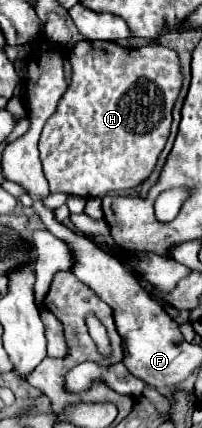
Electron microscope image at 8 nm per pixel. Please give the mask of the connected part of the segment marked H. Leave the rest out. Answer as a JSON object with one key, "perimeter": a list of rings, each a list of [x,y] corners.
{"perimeter":[[[83,40],[71,48],[69,60],[73,66],[71,82],[61,96],[55,114],[47,120],[39,142],[49,190],[81,198],[97,198],[109,190],[125,190],[141,184],[155,168],[169,136],[171,110],[183,84],[179,54],[165,46],[131,50],[117,42]]]}

